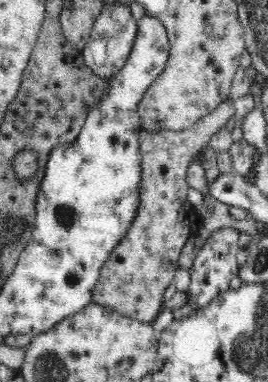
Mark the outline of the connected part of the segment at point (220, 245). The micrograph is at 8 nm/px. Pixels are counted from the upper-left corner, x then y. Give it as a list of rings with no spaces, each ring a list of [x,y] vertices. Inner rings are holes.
[[[232,228],[216,230],[198,249],[193,265],[189,269],[191,283],[186,292],[187,302],[192,309],[205,307],[212,299],[229,289],[230,280],[239,274],[239,267],[236,261],[239,249],[238,230],[232,230]]]

